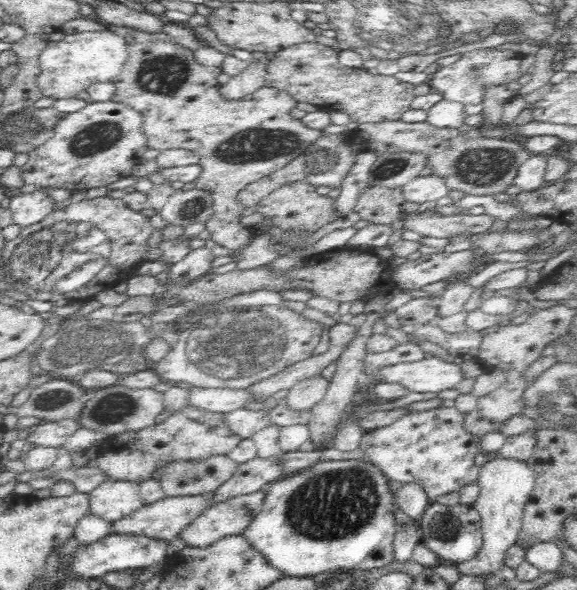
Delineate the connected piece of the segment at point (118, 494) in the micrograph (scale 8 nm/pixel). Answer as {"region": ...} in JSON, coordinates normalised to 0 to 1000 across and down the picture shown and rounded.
{"region":[[[185,812],[153,839],[156,868],[194,886],[224,876],[251,856],[241,836],[241,820],[218,814]]]}

